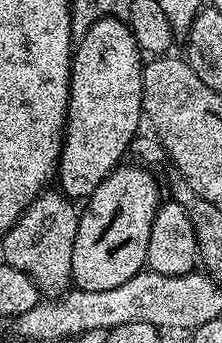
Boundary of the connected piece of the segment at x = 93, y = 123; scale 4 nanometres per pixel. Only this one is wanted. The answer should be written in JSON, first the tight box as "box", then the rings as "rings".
{"box":[56,16,144,202],"rings":[[[116,16],[100,18],[96,22],[92,22],[88,34],[84,34],[84,38],[77,41],[70,61],[70,97],[68,98],[68,110],[66,111],[66,127],[62,138],[62,153],[58,159],[58,171],[56,173],[56,184],[62,195],[70,197],[70,199],[75,202],[85,201],[94,193],[96,186],[100,186],[100,182],[104,182],[104,178],[108,178],[108,174],[112,174],[112,170],[123,163],[124,157],[130,152],[130,144],[133,142],[134,137],[139,135],[141,129],[138,127],[143,127],[144,124],[144,113],[142,110],[143,63],[144,53],[142,49],[139,48],[136,38],[132,38],[132,30],[127,26],[125,19]]]}

